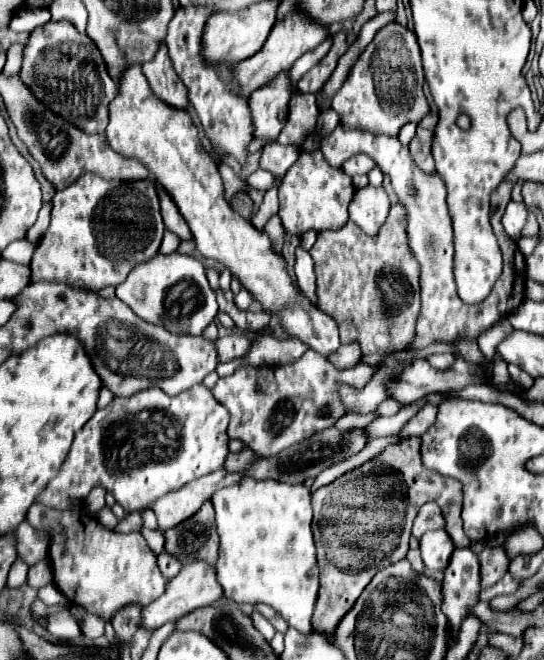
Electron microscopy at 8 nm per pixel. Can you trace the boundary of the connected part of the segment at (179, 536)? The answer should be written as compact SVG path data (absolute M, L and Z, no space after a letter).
M207 501L203 507L171 531L165 531L165 551L175 555L183 565L193 561L207 561L215 565L219 549L219 535L215 531L213 503Z

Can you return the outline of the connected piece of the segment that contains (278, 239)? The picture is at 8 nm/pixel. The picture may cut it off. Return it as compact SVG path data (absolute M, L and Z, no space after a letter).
M273 215L273 217L269 219L269 223L265 225L265 233L269 235L269 239L271 239L275 251L281 253L281 251L283 251L283 243L285 243L285 231L283 231L283 227L281 227L277 215Z

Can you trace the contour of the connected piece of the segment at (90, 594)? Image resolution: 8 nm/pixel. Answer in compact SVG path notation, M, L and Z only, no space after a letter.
M31 505L27 521L35 529L45 529L51 535L49 557L53 563L55 585L61 593L67 595L67 601L83 607L87 613L101 617L101 607L85 605L103 605L103 621L121 611L125 605L139 605L145 609L157 597L163 595L167 579L157 567L157 557L147 547L147 541L141 533L115 533L105 529L95 517L83 511L71 511L71 515L59 515L59 511L47 511L47 507Z

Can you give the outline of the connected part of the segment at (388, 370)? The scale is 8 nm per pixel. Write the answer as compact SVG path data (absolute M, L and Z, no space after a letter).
M387 359L379 371L373 375L373 379L363 387L363 389L355 389L355 387L347 387L347 385L341 385L339 387L339 395L341 399L347 403L349 411L351 413L371 413L377 409L377 405L381 401L387 399L387 393L385 393L385 381L391 379L391 375L395 371L401 371L405 365L397 363L397 361L391 361Z

